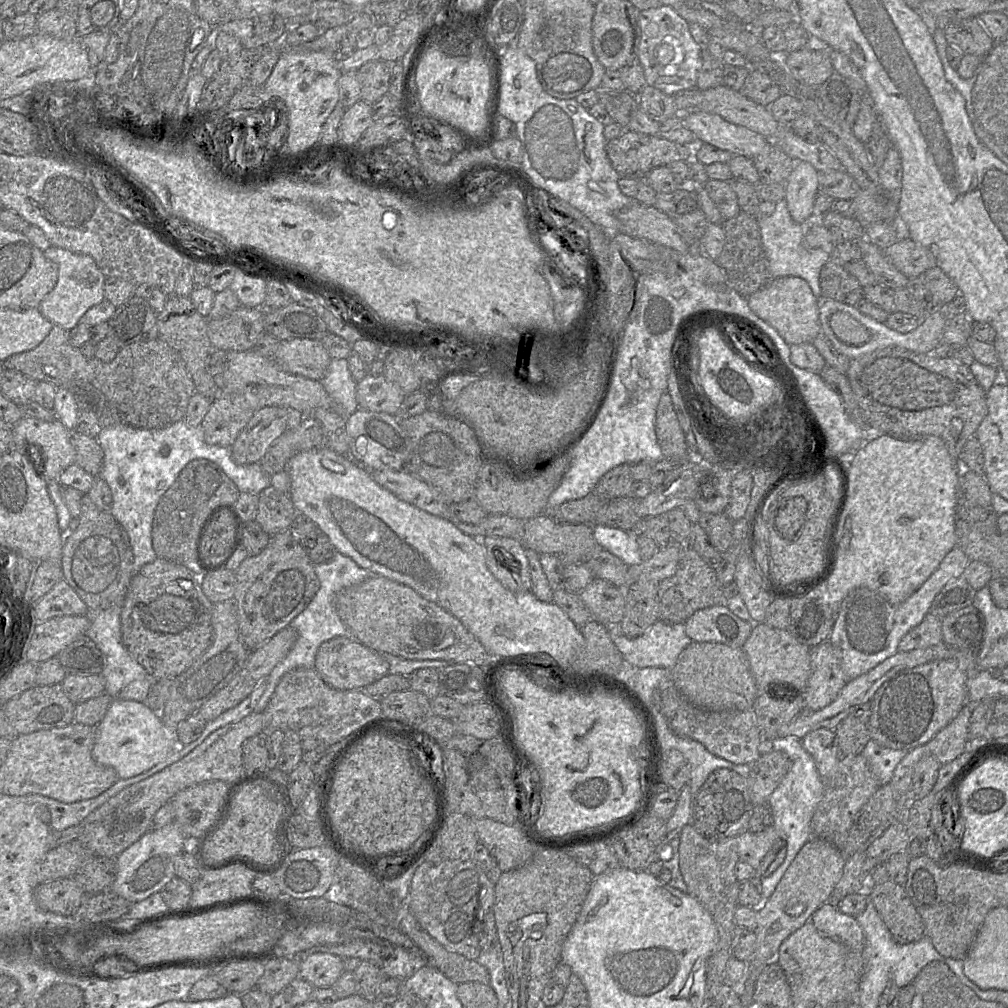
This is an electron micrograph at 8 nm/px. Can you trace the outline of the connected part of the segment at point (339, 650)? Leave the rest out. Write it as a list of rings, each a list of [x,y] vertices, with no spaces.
[[[338,636],[323,642],[316,654],[314,669],[331,687],[338,690],[364,690],[389,674],[389,663],[376,651],[353,637]]]

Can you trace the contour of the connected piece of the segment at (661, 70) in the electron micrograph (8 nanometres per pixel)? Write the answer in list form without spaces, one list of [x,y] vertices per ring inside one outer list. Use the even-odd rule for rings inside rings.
[[[661,4],[656,8],[640,11],[638,26],[640,41],[637,60],[643,67],[647,85],[669,96],[695,88],[702,66],[702,51],[691,35],[690,24],[672,7]]]

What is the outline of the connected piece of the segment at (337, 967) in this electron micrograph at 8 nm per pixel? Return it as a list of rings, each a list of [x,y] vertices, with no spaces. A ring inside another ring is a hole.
[[[331,953],[306,954],[299,964],[299,977],[314,988],[331,987],[344,971],[343,959]]]

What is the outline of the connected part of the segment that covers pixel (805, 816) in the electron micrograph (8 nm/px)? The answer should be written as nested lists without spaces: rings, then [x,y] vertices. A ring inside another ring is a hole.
[[[795,736],[775,737],[773,749],[784,753],[790,761],[790,769],[768,799],[773,816],[773,826],[786,842],[787,853],[783,863],[769,877],[760,880],[761,896],[768,900],[778,883],[802,847],[812,838],[811,820],[824,793],[824,785],[811,755],[803,748],[801,739]]]

